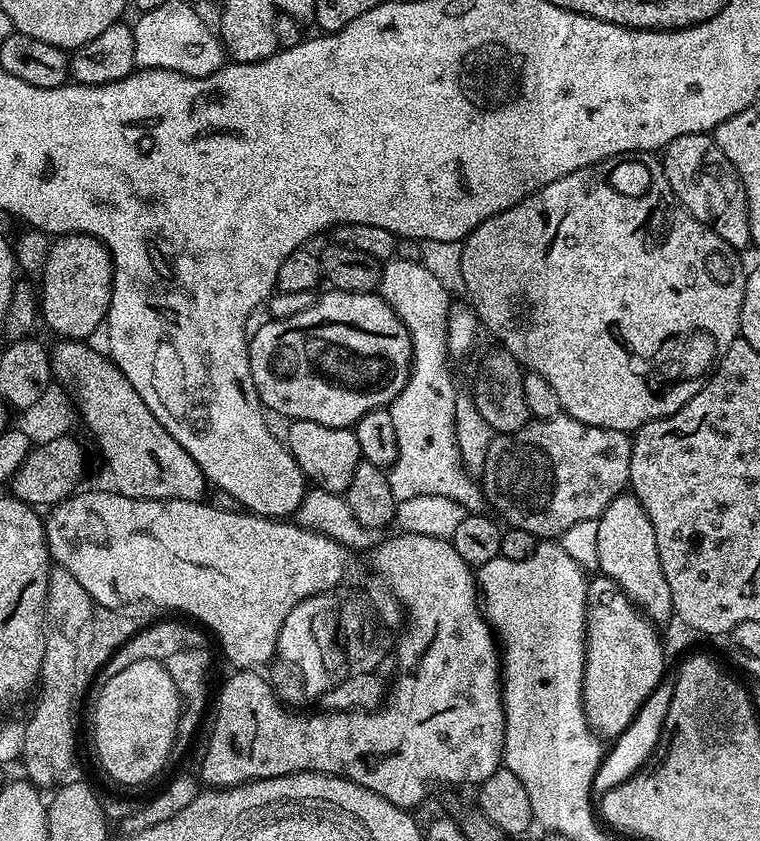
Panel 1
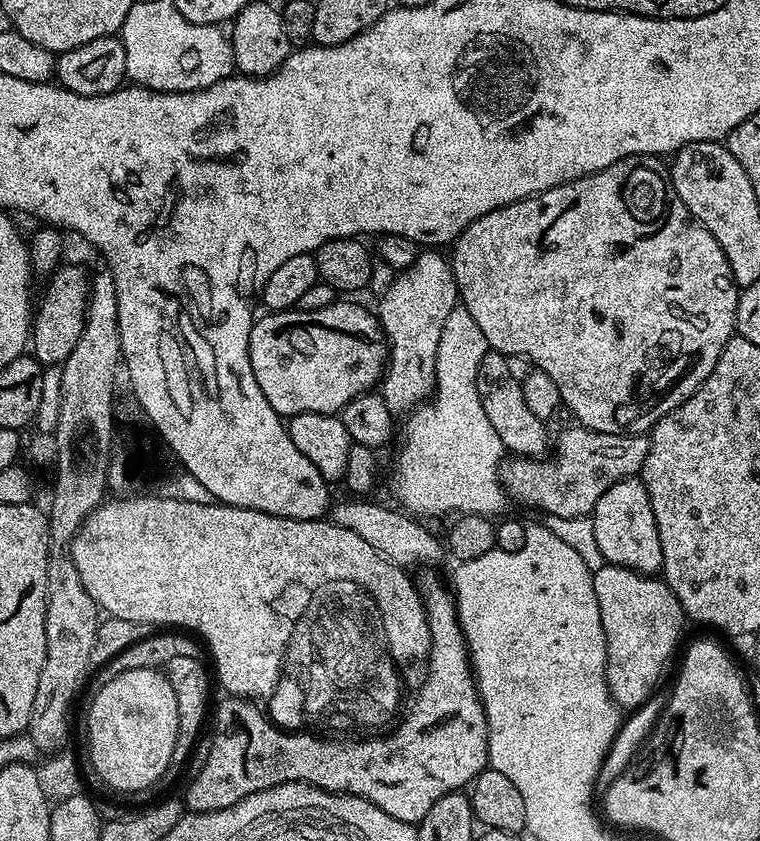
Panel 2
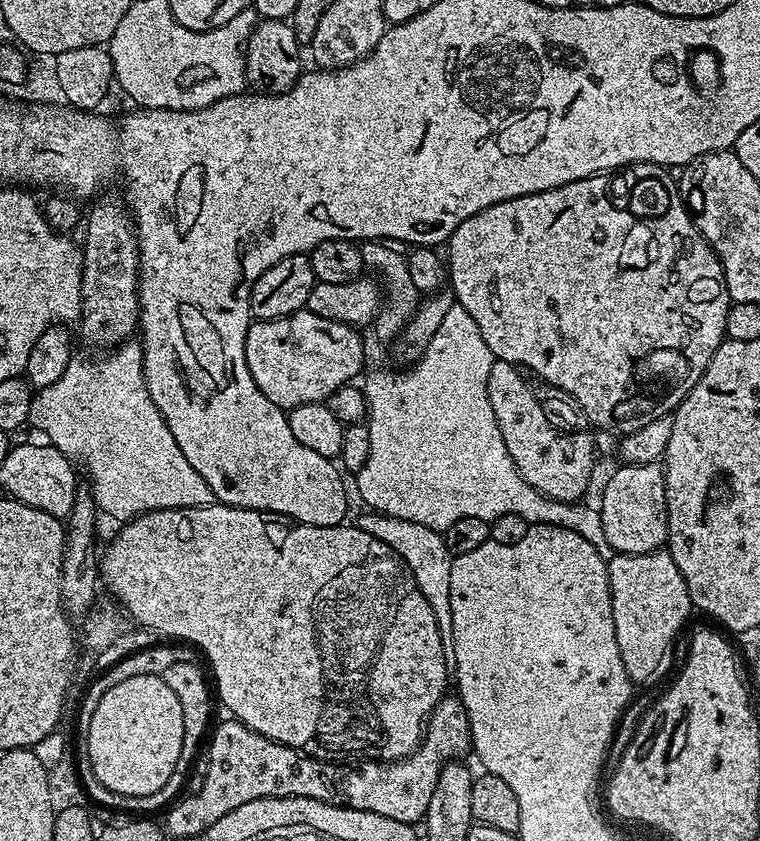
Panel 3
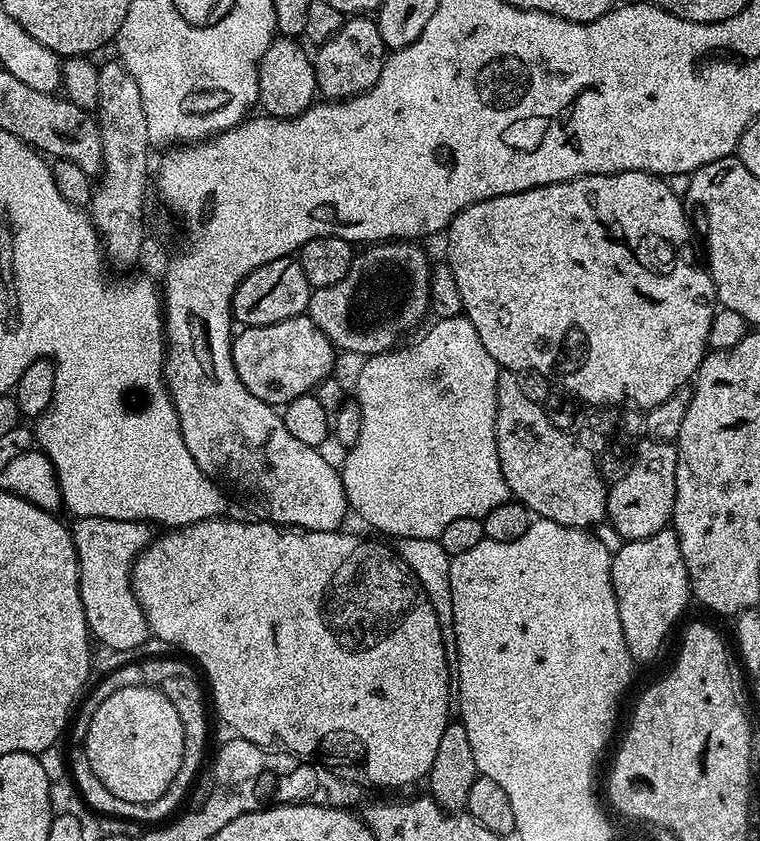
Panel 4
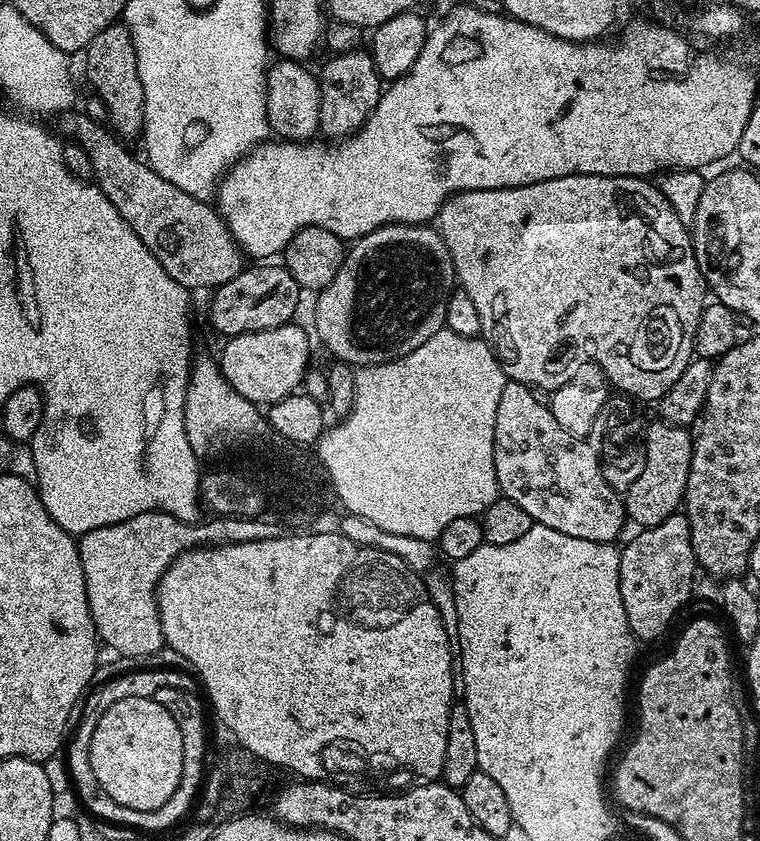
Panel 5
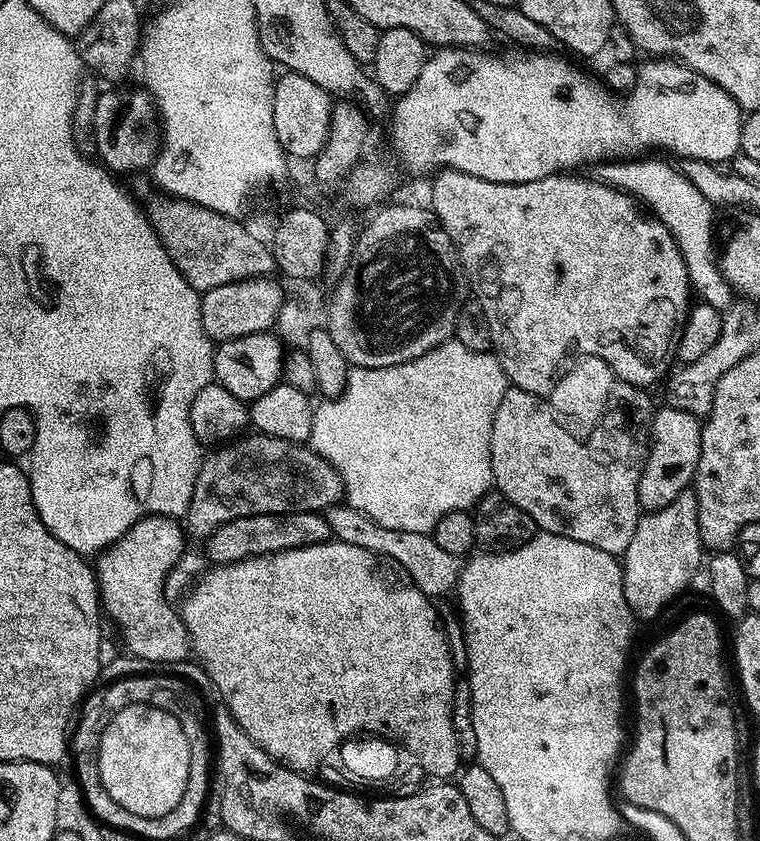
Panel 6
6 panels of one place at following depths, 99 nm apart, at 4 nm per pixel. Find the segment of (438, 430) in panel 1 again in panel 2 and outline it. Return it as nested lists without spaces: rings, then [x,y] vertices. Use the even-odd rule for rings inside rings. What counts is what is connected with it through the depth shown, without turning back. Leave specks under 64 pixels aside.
[[[421,251],[412,267],[397,275],[400,277],[380,300],[378,315],[388,337],[388,363],[378,391],[393,414],[411,413],[431,397],[436,387],[436,355],[438,342],[442,342],[442,326],[446,326],[450,310],[458,306],[452,265],[449,257],[440,252],[443,251]]]

